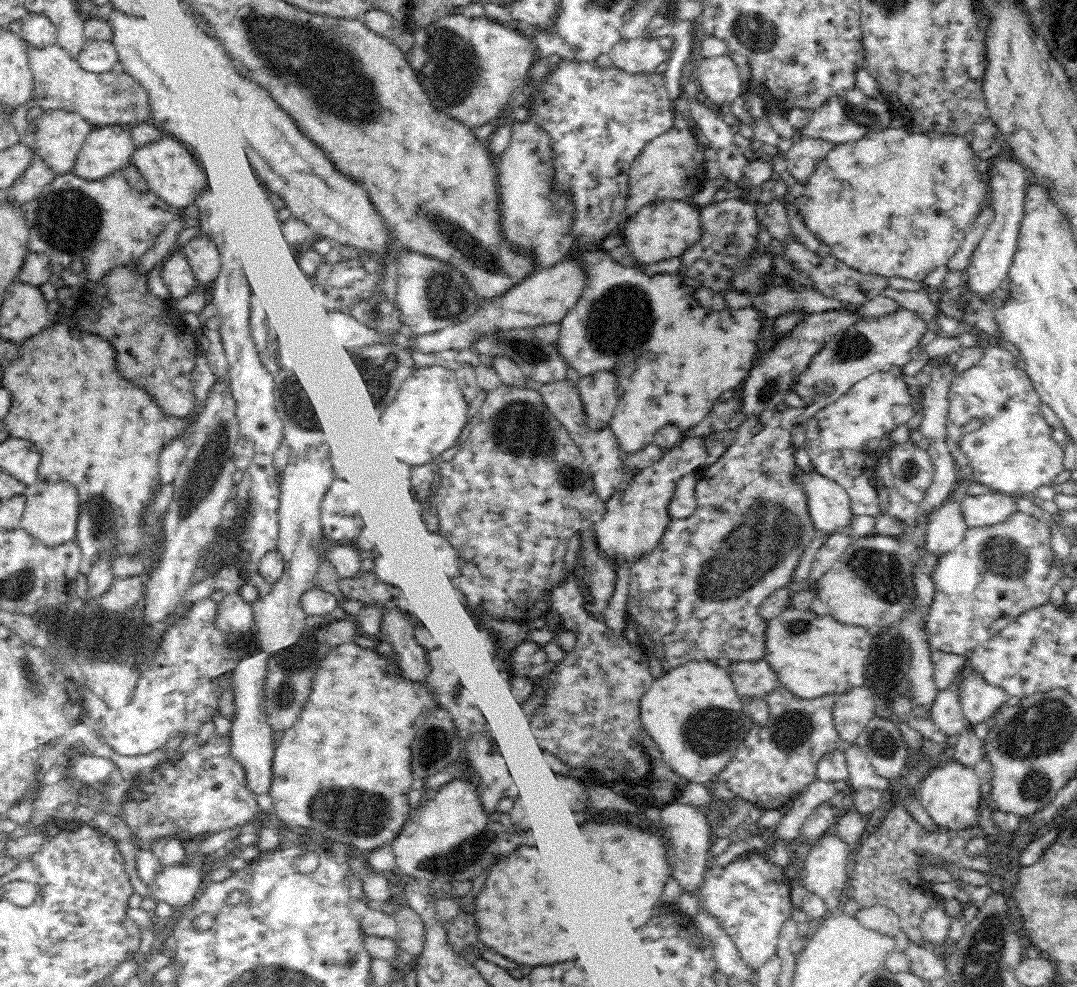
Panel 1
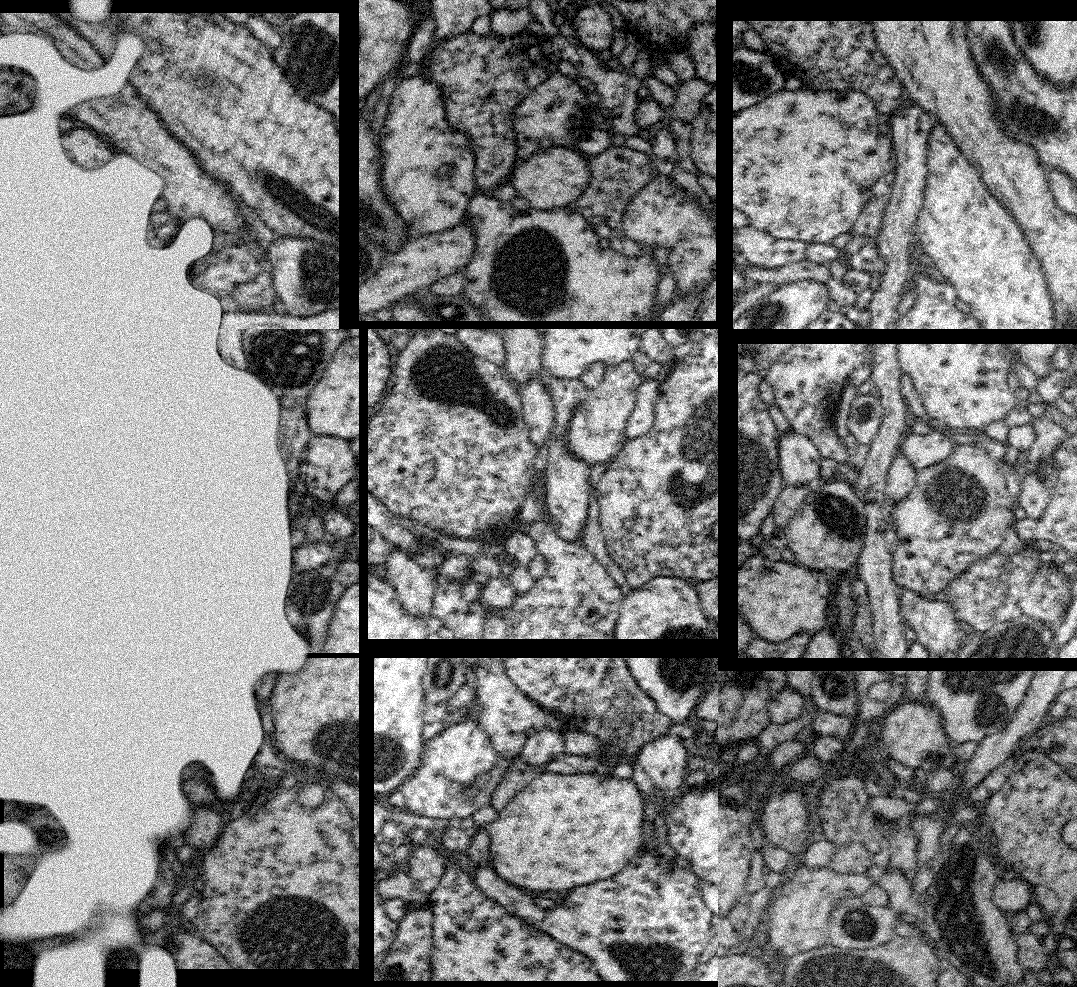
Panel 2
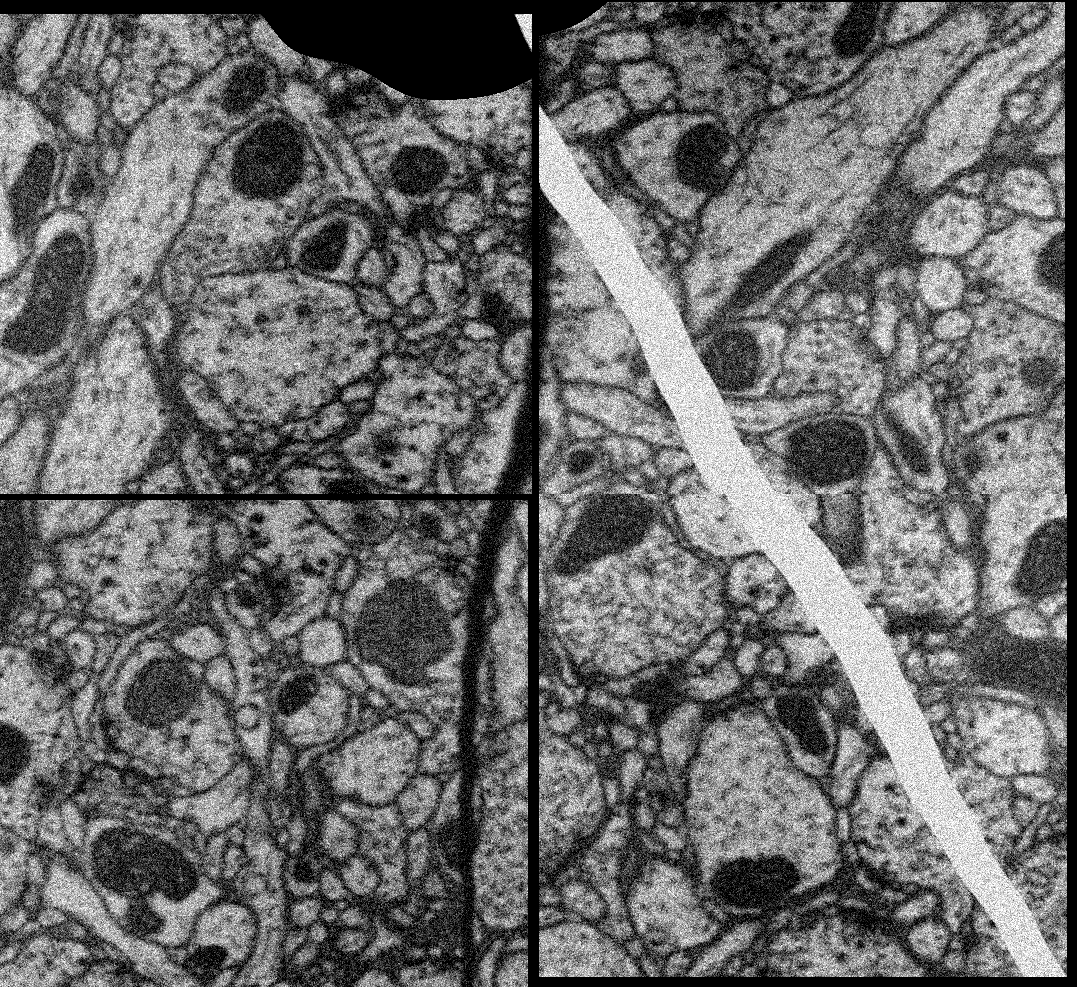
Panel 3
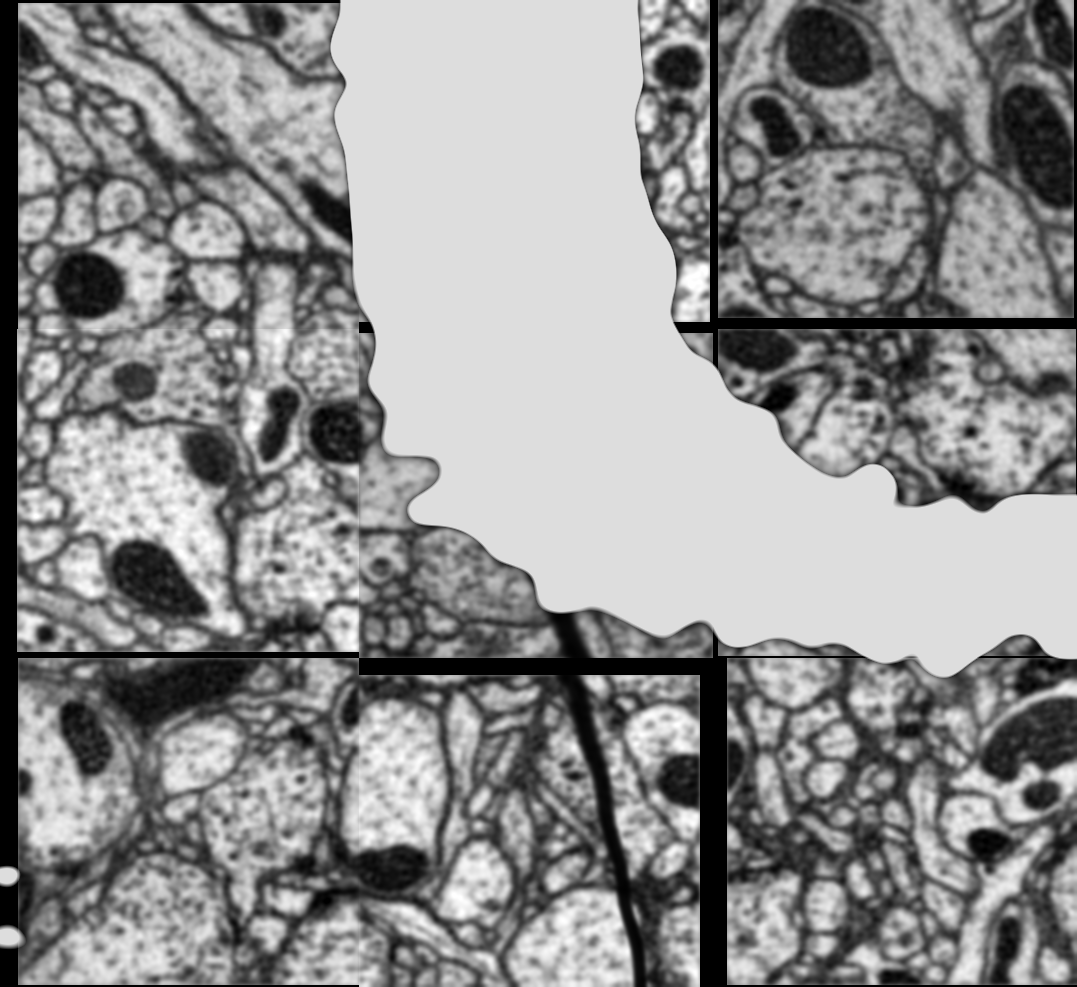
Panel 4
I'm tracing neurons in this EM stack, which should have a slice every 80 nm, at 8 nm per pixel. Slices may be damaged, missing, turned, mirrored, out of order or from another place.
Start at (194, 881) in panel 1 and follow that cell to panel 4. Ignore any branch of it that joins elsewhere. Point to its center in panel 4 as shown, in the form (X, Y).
(270, 932)

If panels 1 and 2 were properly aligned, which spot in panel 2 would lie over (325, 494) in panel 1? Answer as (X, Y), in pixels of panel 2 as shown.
(304, 447)

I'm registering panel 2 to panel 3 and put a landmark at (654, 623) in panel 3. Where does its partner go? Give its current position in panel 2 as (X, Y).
(426, 483)

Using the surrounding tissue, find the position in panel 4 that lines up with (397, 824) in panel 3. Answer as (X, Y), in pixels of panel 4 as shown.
(782, 736)

